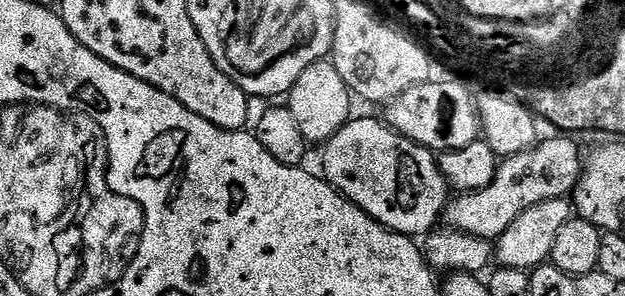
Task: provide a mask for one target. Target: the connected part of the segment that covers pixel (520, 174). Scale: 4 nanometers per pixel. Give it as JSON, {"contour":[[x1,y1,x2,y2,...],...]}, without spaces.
{"contour":[[565,134,556,138,558,140,542,139,526,152,504,157,498,163,495,178,483,186,483,190,454,195,445,205,444,227,496,242,523,210,531,210,531,206,539,206,539,202,566,199,581,177,583,152,581,156,580,146,573,141,576,139]]}

